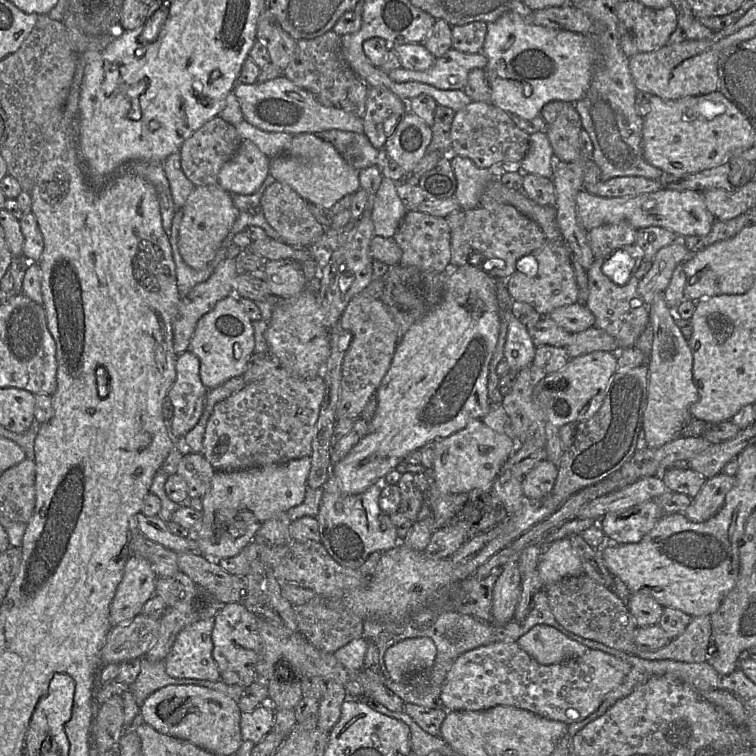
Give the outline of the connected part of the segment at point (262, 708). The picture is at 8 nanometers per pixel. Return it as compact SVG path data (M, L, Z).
M270 703L261 704L252 711L244 711L240 717L243 741L260 742L274 727L275 709Z

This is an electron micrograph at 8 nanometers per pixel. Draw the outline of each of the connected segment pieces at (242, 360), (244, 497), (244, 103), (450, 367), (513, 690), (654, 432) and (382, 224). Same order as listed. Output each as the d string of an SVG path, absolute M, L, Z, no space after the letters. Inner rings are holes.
M229 295L220 300L214 309L198 321L188 350L200 361L200 378L207 390L216 388L229 379L242 376L251 355L255 339L253 321L244 312L239 297Z
M306 456L285 463L233 472L215 471L210 488L202 498L202 527L196 534L192 534L199 552L215 561L237 555L248 543L253 541L256 532L266 520L269 520L279 512L287 512L302 503L306 494L310 469L311 457Z
M284 75L264 83L237 83L233 89L244 116L244 120L267 132L285 132L291 135L339 129L364 133L360 116L339 107L322 105L312 93L295 85Z
M449 263L444 270L447 273L447 279L440 301L417 320L398 342L390 366L376 391L377 408L373 419L369 422L367 434L332 468L333 475L336 478L338 488L341 492L346 494L359 494L366 491L371 485L383 480L391 470L396 469L396 466L401 463L410 452L420 449L434 440L451 436L465 428L470 421L474 419L481 420L489 413L490 401L487 390L489 364L497 345L500 328L500 311L497 301L498 279L490 276L482 269L478 271L459 271L461 267L462 266L452 267Z
M494 642L461 654L449 669L440 698L447 711L477 711L494 706L514 706L544 718L570 725L594 713L605 696L623 683L630 665L605 652L588 649L582 656L558 664L542 665L522 650L517 642Z
M664 292L657 294L649 305L649 322L654 339L647 360L648 398L642 427L648 448L659 448L679 438L685 425L693 418L690 406L699 398L692 375L692 352L676 319L674 310L665 301Z
M381 149L378 166L382 181L375 197L372 221L374 234L385 238L393 237L407 212L397 194L397 182L382 174L382 169L389 164L389 161L391 160L385 150Z

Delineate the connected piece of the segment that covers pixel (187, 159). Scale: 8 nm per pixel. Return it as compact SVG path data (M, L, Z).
M220 116L209 120L195 131L180 149L181 168L185 176L195 187L218 184L220 170L235 155L242 140L235 126Z

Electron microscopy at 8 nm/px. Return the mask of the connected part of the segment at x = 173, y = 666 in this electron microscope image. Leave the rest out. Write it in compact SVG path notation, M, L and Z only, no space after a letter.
M214 618L183 628L165 657L165 669L172 678L218 681L220 672L213 658Z

